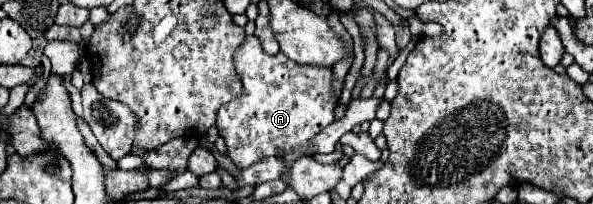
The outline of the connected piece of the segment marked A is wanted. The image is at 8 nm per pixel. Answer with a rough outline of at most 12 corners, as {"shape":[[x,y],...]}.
{"shape":[[235,51],[243,95],[217,129],[237,169],[335,121],[331,67]]}

